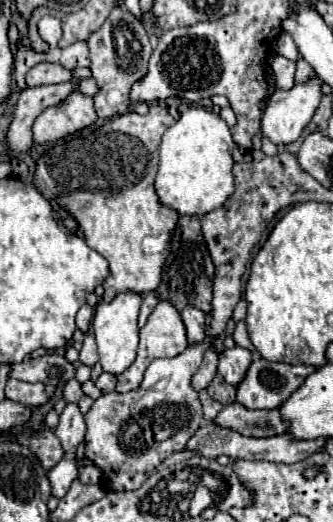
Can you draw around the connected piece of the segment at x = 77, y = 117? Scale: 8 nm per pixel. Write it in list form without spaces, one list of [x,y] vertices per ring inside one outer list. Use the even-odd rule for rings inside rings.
[[[71,93],[55,107],[47,107],[33,125],[35,143],[49,143],[81,131],[97,121],[93,97],[85,93]]]

